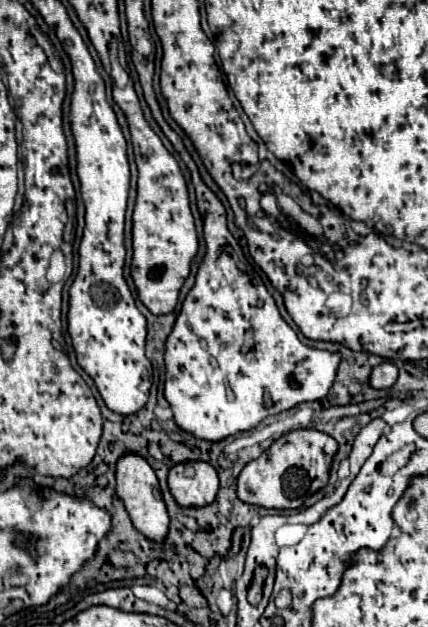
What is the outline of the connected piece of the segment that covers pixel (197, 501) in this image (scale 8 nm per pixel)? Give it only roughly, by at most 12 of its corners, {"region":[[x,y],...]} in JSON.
{"region":[[205,461],[171,467],[181,507],[215,501],[219,477]]}

